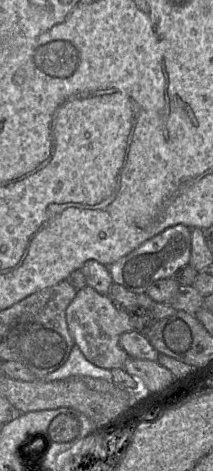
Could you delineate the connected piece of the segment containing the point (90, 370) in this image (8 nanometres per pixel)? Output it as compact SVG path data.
M76 345L72 347L67 361L60 368L49 373L44 379L58 381L74 376L86 376L106 381L112 380L110 370L90 363Z

